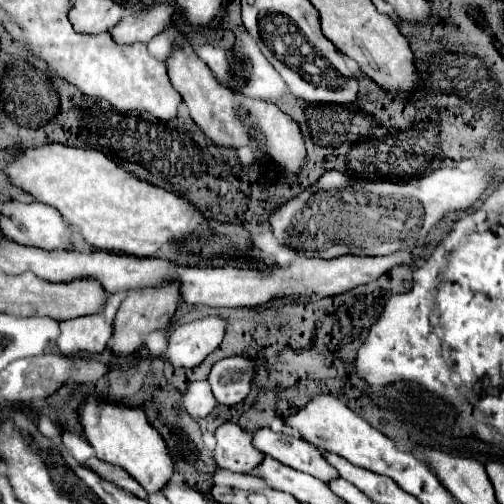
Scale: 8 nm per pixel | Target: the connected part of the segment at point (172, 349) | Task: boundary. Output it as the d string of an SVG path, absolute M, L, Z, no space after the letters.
M204 317L186 325L178 325L170 335L162 357L176 367L196 367L220 345L224 329L226 323L218 317Z

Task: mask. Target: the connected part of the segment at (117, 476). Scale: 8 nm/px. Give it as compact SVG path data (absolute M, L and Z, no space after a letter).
M92 457L90 459L90 469L96 471L102 479L114 483L116 487L120 487L120 489L124 489L124 491L128 491L128 493L132 493L132 495L136 495L140 499L148 499L148 493L142 489L142 485L136 479L132 479L126 471L122 471L120 467L104 463L104 461Z

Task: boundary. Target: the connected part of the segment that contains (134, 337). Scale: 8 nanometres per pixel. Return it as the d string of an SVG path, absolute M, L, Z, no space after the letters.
M170 283L170 285L154 289L154 291L152 289L128 291L126 299L122 301L122 305L114 317L114 333L112 333L112 343L110 343L112 355L120 357L120 359L128 359L138 351L138 347L144 347L146 345L144 335L150 335L152 331L162 331L170 323L176 307L178 307L178 299L180 299L178 283Z

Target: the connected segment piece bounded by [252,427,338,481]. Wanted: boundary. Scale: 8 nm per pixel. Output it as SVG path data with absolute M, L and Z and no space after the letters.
M264 427L252 433L252 445L264 455L270 455L280 463L318 477L322 481L338 477L338 471L332 469L332 465L328 465L320 455L320 449L312 447L304 439L296 439L286 433L274 433L272 429Z

